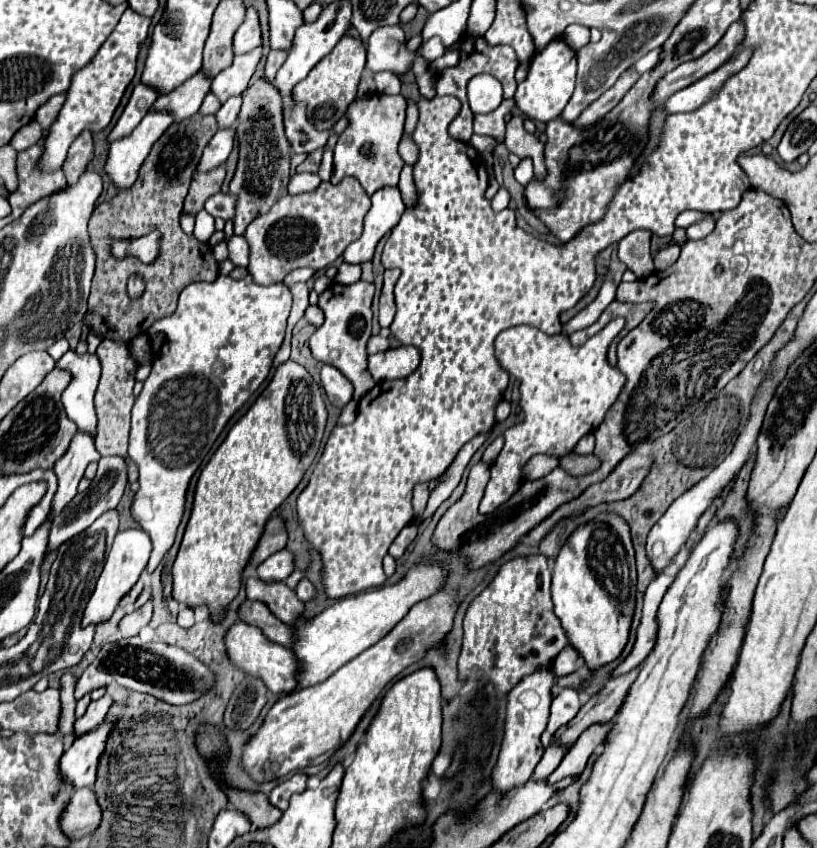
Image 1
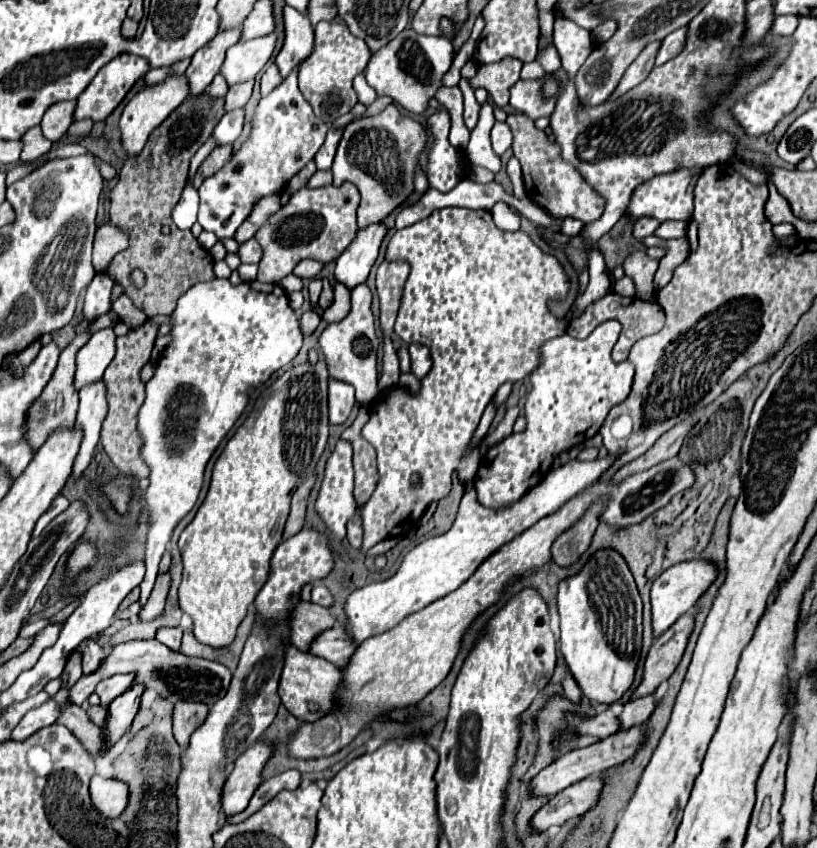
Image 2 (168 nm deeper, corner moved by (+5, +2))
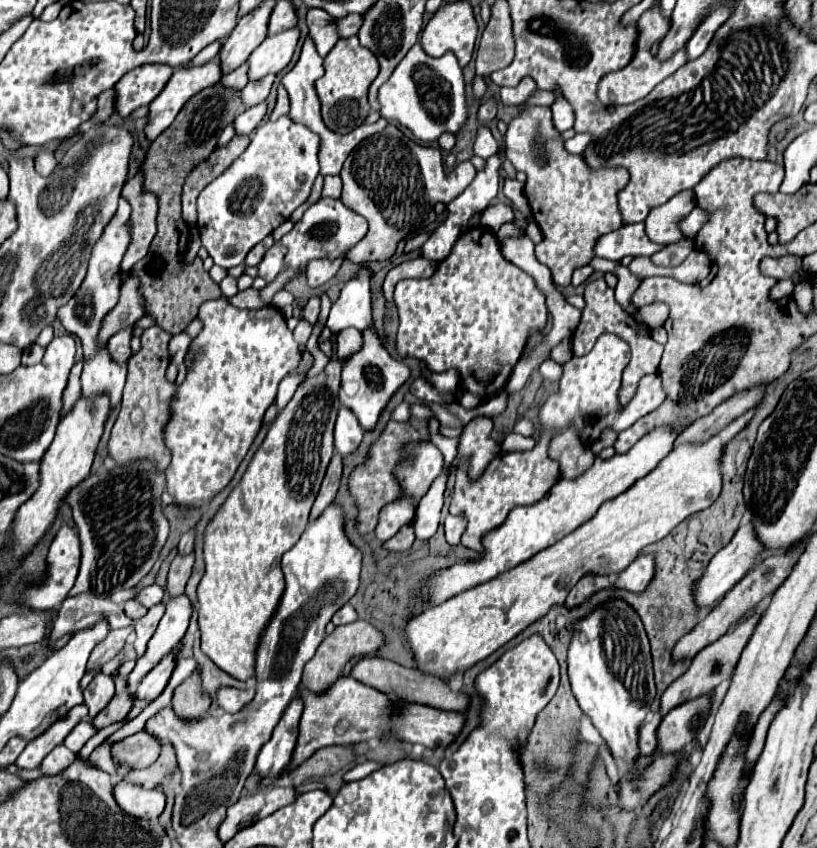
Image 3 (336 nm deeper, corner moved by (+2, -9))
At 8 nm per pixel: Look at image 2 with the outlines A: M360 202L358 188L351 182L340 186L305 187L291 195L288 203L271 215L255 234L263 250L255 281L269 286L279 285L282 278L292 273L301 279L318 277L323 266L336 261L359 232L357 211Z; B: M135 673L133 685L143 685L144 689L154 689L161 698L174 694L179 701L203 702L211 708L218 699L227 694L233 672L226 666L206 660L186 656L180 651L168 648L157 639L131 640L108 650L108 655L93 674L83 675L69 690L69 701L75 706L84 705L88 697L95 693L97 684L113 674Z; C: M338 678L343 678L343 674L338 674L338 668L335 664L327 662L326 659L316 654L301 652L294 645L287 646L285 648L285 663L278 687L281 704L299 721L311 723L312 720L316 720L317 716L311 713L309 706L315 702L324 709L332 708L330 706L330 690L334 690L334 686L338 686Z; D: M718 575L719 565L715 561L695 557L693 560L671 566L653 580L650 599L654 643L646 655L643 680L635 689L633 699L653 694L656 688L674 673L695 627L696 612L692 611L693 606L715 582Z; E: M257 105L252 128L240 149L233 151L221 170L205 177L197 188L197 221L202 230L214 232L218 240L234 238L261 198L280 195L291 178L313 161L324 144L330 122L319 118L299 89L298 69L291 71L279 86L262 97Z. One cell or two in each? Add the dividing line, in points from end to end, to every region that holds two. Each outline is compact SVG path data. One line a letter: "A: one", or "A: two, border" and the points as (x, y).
A: two, border (324, 264), (315, 259), (305, 258), (293, 268), (293, 272)
B: one
C: one
D: two, border (691, 610), (681, 615), (654, 639)
E: one

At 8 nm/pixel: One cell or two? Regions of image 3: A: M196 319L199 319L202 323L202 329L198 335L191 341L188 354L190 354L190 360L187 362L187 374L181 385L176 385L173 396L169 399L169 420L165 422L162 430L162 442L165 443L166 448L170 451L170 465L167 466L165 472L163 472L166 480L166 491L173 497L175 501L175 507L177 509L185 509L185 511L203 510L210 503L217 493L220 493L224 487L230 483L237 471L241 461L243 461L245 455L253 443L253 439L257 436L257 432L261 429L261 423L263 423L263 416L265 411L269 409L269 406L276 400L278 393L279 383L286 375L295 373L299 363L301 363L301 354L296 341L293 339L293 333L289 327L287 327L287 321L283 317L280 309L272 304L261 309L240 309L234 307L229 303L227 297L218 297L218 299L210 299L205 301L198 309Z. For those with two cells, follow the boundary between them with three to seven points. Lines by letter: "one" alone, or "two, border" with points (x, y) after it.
A: one

